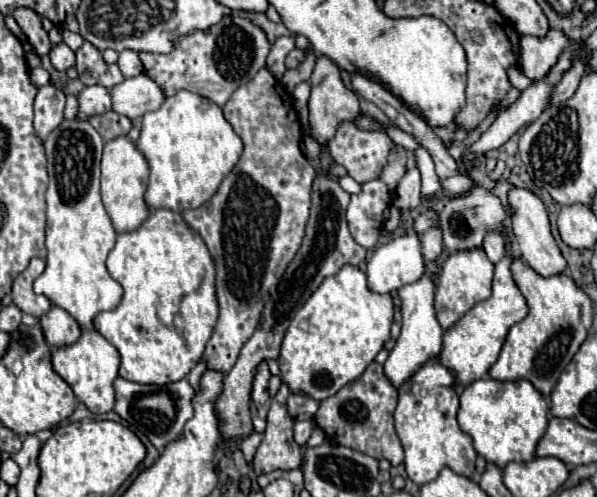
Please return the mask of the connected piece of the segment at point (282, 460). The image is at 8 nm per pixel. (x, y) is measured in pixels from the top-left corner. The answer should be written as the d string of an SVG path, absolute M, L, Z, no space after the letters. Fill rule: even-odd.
M282 382L278 394L272 398L268 412L268 426L264 440L254 454L254 472L268 474L272 470L294 470L302 464L302 448L294 444L292 438L292 418L286 410L286 400L290 396L288 384Z

